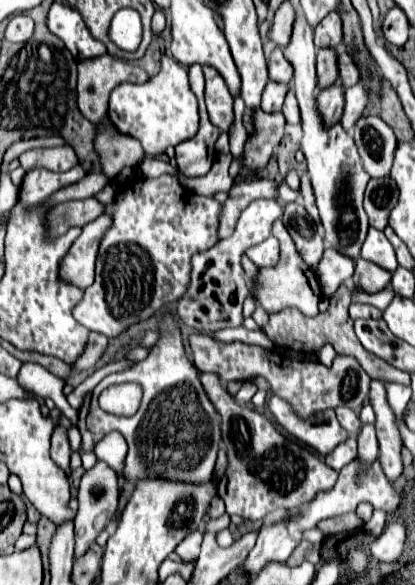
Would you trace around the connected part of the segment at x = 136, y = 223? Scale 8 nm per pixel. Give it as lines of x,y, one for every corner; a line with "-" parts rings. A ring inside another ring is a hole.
160,176
154,180
138,180
124,188
124,198
106,206
106,212
114,212
114,224
100,242
96,260
96,280
84,290
84,298
74,308
74,318
92,332
118,338
130,326
152,318
160,308
176,302
190,280
190,258
194,252
212,248
218,242
218,224
222,204
212,196
200,196
188,188
180,190
180,184
172,176

